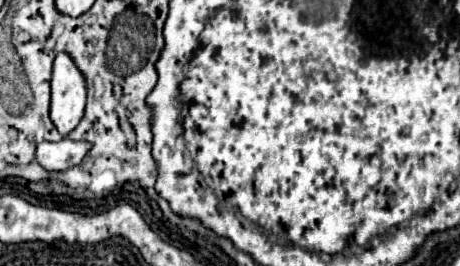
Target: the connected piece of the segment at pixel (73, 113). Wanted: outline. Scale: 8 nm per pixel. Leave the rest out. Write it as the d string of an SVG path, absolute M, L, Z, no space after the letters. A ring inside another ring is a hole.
M57 54L51 76L49 116L59 134L67 136L81 120L85 110L85 78L77 72L67 54Z

